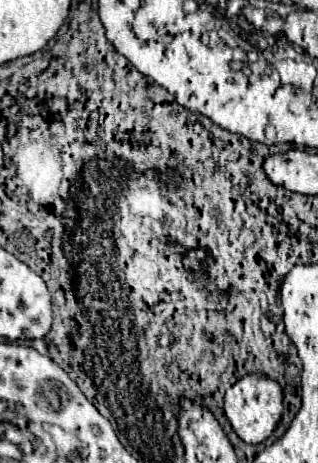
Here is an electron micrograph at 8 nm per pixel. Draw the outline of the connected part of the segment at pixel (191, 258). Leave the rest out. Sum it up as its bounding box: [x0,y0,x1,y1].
[184,250,208,270]

